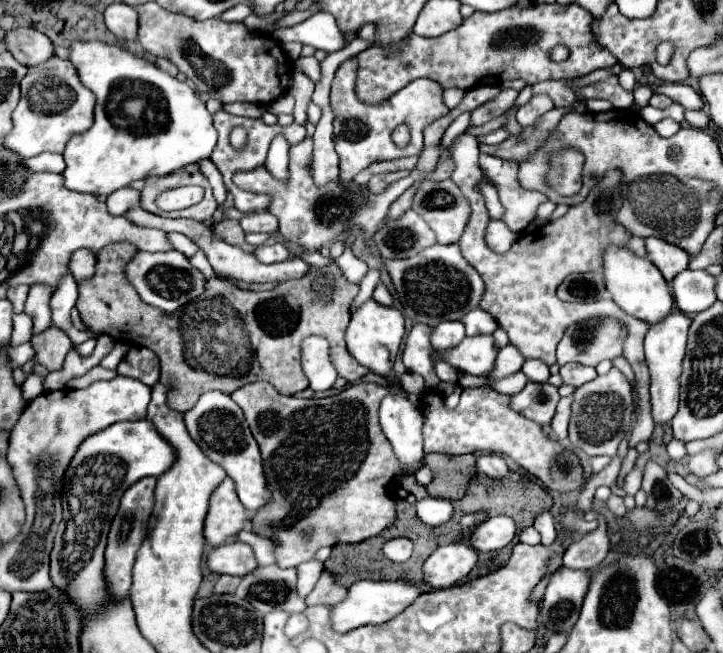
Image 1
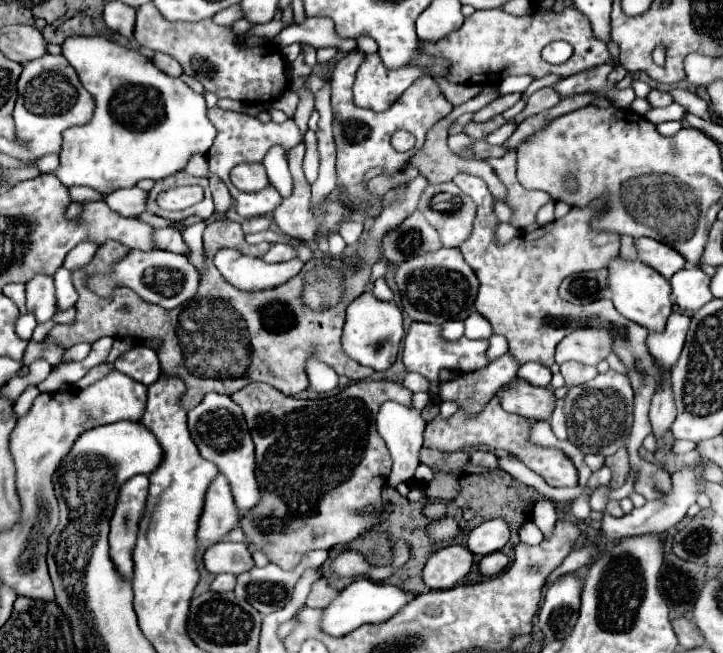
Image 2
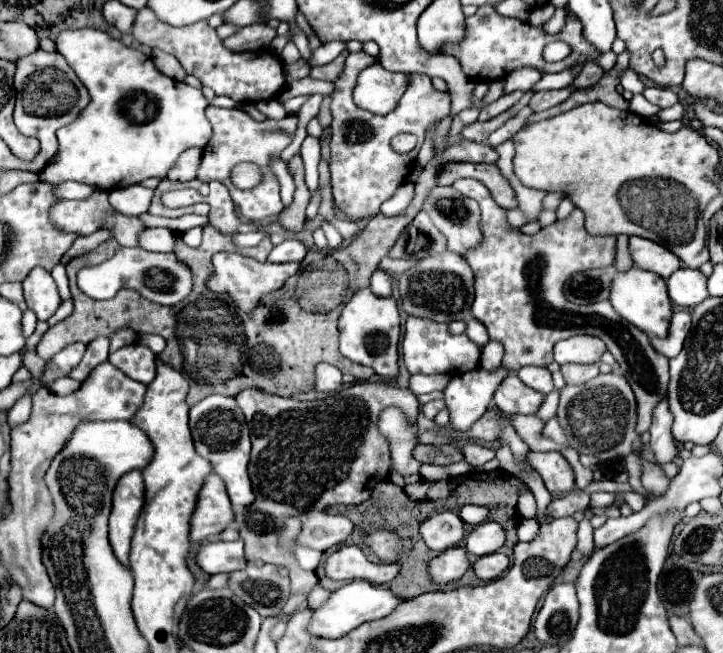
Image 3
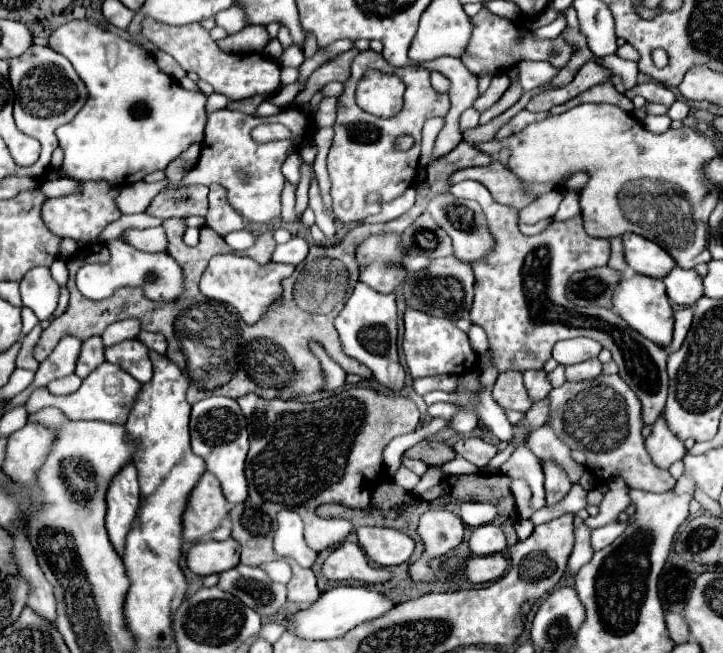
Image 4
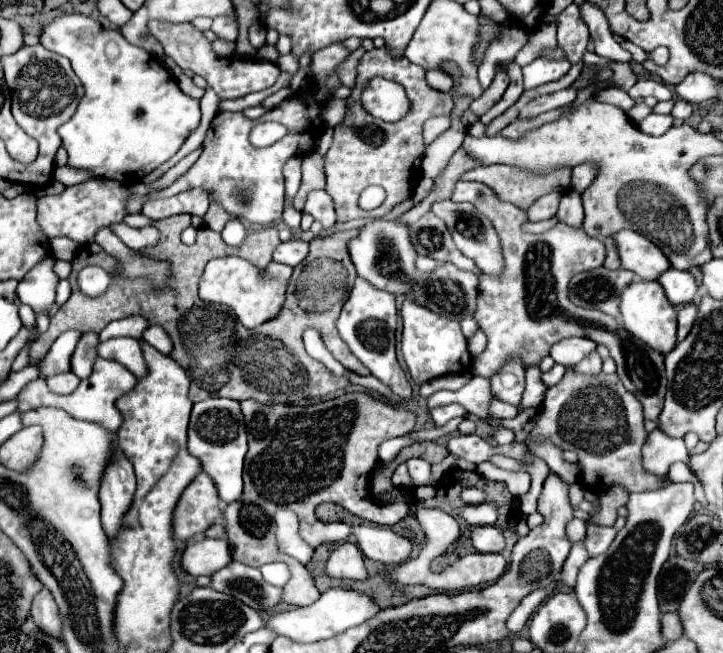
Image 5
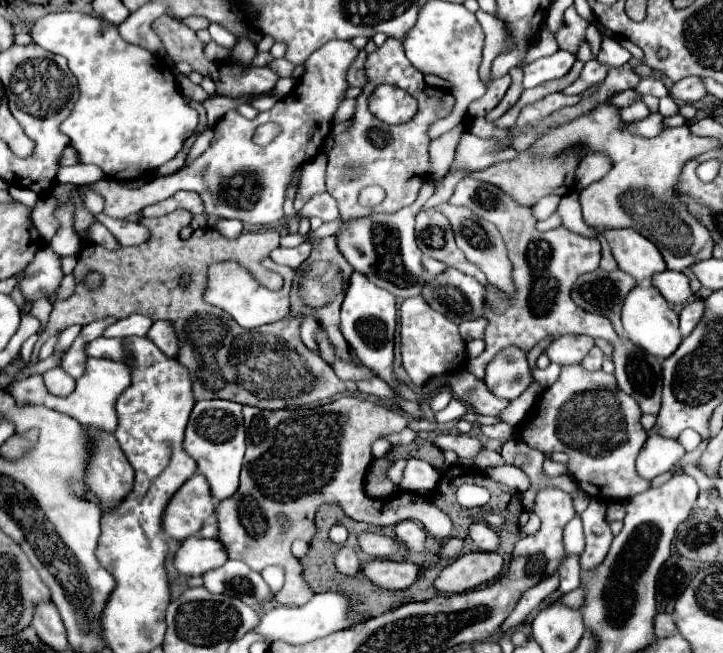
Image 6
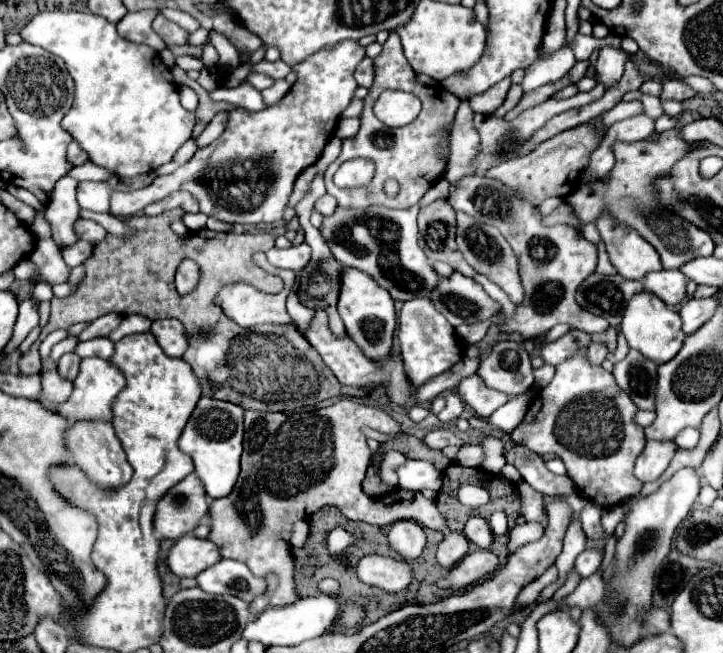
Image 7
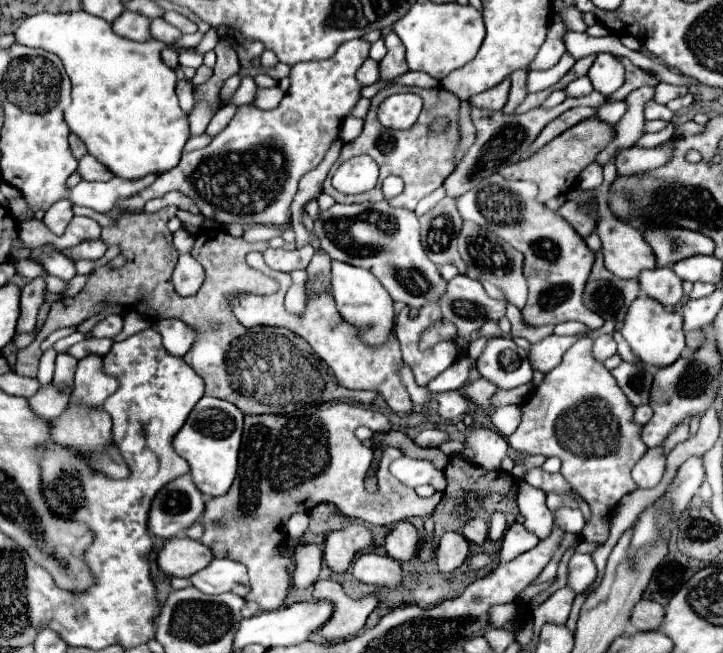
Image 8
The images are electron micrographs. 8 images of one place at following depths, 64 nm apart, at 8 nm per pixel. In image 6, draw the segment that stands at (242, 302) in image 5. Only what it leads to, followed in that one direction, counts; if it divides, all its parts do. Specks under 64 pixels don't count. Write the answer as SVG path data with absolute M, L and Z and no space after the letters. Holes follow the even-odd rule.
M264 258L262 264L268 270L278 272L284 278L284 288L278 292L272 292L268 288L262 288L256 284L256 280L238 264L234 262L224 262L224 264L214 264L210 266L210 278L208 278L208 292L206 292L206 300L216 300L214 304L218 308L222 308L226 314L232 316L232 320L236 320L242 328L256 328L262 324L270 324L276 320L284 320L284 316L288 316L286 312L286 276L292 276L292 268L288 266L278 266L274 264L270 258Z

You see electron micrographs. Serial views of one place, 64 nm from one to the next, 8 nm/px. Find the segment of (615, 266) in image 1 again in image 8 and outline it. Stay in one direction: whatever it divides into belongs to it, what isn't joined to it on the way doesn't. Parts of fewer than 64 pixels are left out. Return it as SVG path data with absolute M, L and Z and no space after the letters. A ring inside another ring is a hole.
M636 298L634 304L628 308L622 336L630 344L632 352L638 356L640 362L656 368L664 368L668 364L674 364L682 350L684 350L684 332L682 332L682 316L668 312L662 304L658 304L652 298Z

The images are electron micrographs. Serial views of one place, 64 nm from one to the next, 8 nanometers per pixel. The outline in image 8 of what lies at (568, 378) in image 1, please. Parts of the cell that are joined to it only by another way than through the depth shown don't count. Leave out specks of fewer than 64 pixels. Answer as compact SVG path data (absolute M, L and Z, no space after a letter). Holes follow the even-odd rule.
M604 334L604 336L596 338L596 340L594 340L594 350L592 350L592 354L594 354L596 360L600 360L600 362L604 362L604 360L610 358L612 354L616 354L616 342L614 342L614 338L612 338L610 334Z

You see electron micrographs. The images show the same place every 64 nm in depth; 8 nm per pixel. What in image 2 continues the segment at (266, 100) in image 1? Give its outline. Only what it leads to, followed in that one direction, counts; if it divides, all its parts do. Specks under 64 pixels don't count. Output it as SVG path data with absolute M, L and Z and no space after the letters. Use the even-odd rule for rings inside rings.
M152 2L138 8L134 40L154 52L164 52L178 60L184 74L202 82L202 86L214 92L218 98L268 104L268 100L282 94L288 86L288 66L280 52L276 54L264 48L238 46L230 28L216 26L212 20L200 20L194 24L168 22Z

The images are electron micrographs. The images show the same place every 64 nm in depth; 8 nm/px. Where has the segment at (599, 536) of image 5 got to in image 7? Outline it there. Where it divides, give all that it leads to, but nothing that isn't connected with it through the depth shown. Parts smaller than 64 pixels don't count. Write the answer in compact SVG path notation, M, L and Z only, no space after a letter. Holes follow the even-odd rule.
M588 502L584 506L584 510L580 512L582 530L586 532L588 538L606 538L602 524L600 524L600 514L602 514L602 510L592 502ZM586 550L586 552L582 552L574 562L574 568L580 574L580 580L592 576L598 570L600 562L602 562L602 550Z

